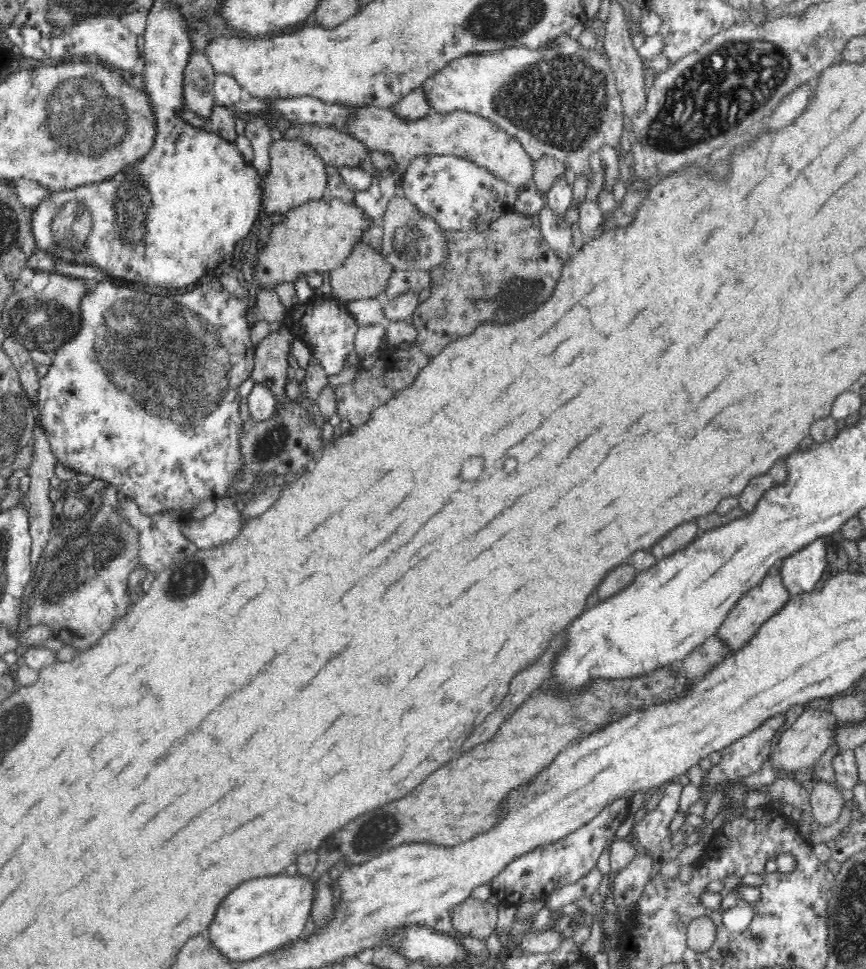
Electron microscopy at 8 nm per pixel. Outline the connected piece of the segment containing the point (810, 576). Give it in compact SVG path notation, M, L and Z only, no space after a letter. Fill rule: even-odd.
M815 538L802 550L778 563L779 573L789 594L814 589L826 568L826 545L823 538Z

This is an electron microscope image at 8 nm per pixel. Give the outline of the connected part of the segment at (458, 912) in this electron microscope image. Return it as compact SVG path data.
M473 897L464 899L454 907L452 924L460 933L480 940L488 938L498 922L498 906L492 902L480 901Z

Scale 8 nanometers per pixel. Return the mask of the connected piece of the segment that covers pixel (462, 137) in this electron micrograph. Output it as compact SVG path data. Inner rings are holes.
M373 106L354 107L349 108L345 112L345 117L340 122L336 122L336 130L366 144L371 151L378 150L380 152L394 153L394 163L400 167L400 173L404 172L404 168L408 166L410 158L414 158L416 153L440 152L456 153L459 156L472 158L481 166L494 170L497 176L508 180L515 187L531 185L535 174L535 160L530 157L530 153L524 149L524 144L520 142L516 135L509 134L507 131L500 129L500 126L494 121L471 112L452 111L444 114L430 112L422 120L418 120L418 122L404 122L403 120L398 120L391 113L390 109Z

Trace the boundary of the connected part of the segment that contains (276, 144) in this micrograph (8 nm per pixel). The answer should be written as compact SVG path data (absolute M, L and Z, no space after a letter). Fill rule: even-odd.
M288 134L274 138L268 147L268 168L264 171L264 190L267 206L259 220L258 228L268 228L272 216L288 212L296 206L321 199L327 193L327 176L324 162L304 138L288 138Z

